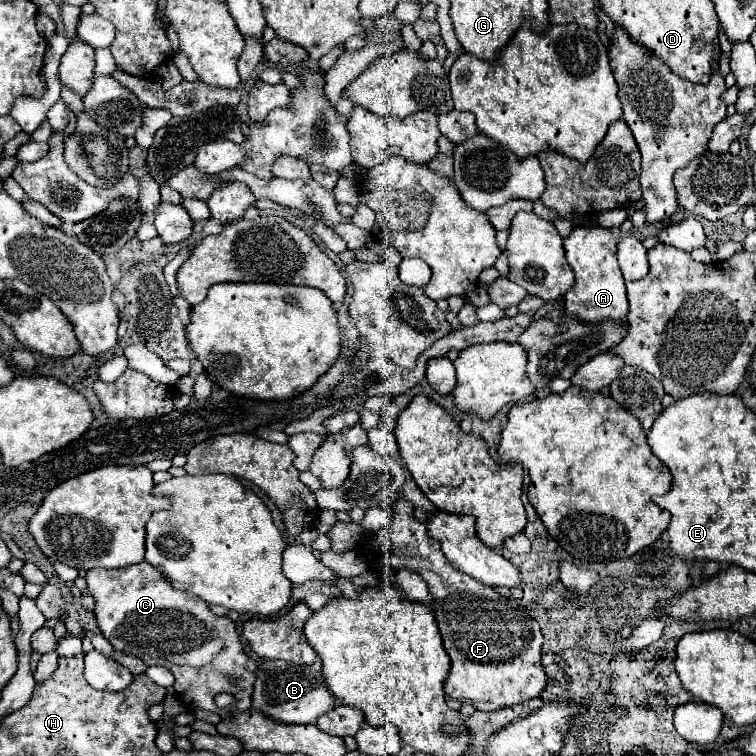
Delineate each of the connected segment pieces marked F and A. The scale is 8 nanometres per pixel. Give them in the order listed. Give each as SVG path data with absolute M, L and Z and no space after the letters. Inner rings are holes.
M410 501L394 503L394 513L396 513L394 523L388 525L384 531L377 531L366 539L362 551L364 551L366 559L370 561L370 567L376 567L376 569L388 567L390 571L408 567L408 569L416 571L418 575L422 575L422 579L428 583L430 593L432 593L432 609L434 609L434 615L436 615L436 621L438 621L438 627L440 627L440 633L444 639L444 647L452 659L450 675L444 685L446 695L456 701L466 701L476 707L490 703L492 711L538 697L540 691L546 687L546 673L540 663L544 637L540 633L536 619L520 605L518 599L502 597L492 587L456 571L444 557L440 543L428 535L424 523L420 523L412 517Z
M574 227L574 231L564 239L564 249L576 275L576 285L564 297L566 313L576 313L582 321L624 319L628 315L628 299L624 277L616 261L618 247L612 231L604 227Z

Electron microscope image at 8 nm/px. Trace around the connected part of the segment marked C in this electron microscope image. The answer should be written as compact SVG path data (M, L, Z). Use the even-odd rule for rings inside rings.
M148 561L122 567L122 569L98 569L96 567L86 573L86 581L88 581L90 595L96 599L94 615L96 615L102 635L112 643L116 651L136 655L146 665L162 665L170 669L176 677L176 683L174 683L176 695L188 709L206 709L206 711L218 713L220 717L230 717L236 711L246 711L252 707L256 663L244 653L236 627L228 617L214 615L200 597L174 589L172 583L164 579L164 573L156 571L156 567L152 567ZM216 693L230 693L236 697L236 703L220 709L214 703Z

